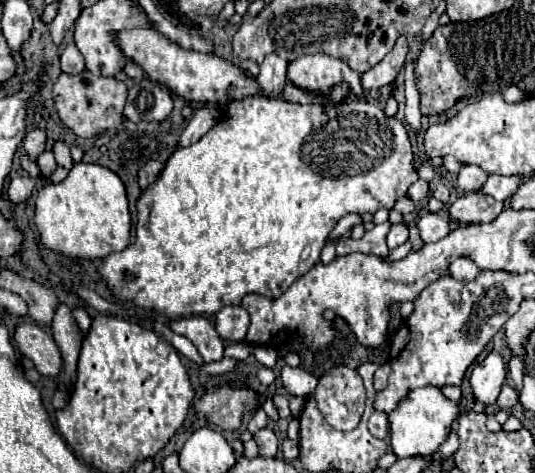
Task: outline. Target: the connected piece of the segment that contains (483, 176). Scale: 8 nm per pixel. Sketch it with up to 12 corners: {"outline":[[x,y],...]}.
{"outline":[[465,164],[457,176],[457,190],[477,192],[487,180],[479,166]]}

